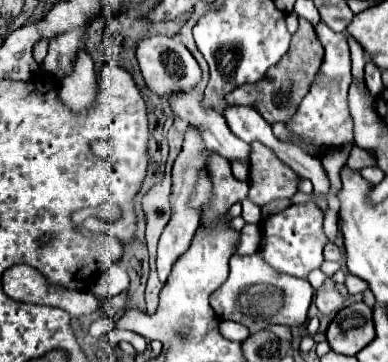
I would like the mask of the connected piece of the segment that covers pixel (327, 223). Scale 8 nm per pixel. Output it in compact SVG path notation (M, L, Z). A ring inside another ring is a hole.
M326 208L326 214L324 214L324 232L326 236L332 240L338 232L338 210L336 208Z

